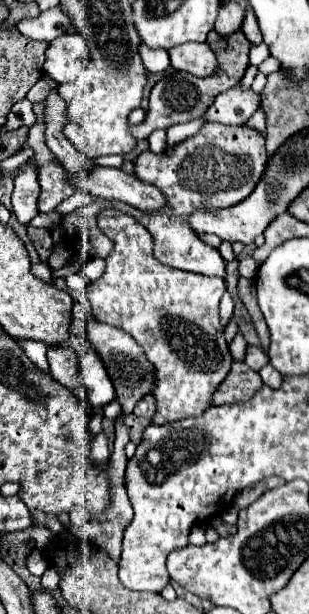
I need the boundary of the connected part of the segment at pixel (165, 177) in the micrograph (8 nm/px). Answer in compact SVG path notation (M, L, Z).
M204 124L200 132L196 132L192 138L180 142L174 146L166 156L154 154L154 152L142 152L136 160L136 178L156 186L164 198L166 206L160 212L150 212L144 214L140 210L134 210L126 206L124 202L114 202L114 200L94 200L90 204L84 204L76 208L74 212L65 214L61 225L65 228L65 233L71 238L71 244L76 253L88 258L106 258L112 250L112 240L104 236L96 226L94 226L94 216L98 210L102 212L104 208L118 208L130 216L134 216L150 234L154 240L154 258L170 268L178 270L188 270L196 274L206 274L206 276L226 276L226 262L220 252L206 242L202 242L197 233L194 232L188 223L188 216L194 210L206 208L206 210L216 210L216 208L228 208L238 202L242 202L258 184L264 168L266 168L266 148L264 148L264 136L246 124L242 126L224 126L224 124Z

